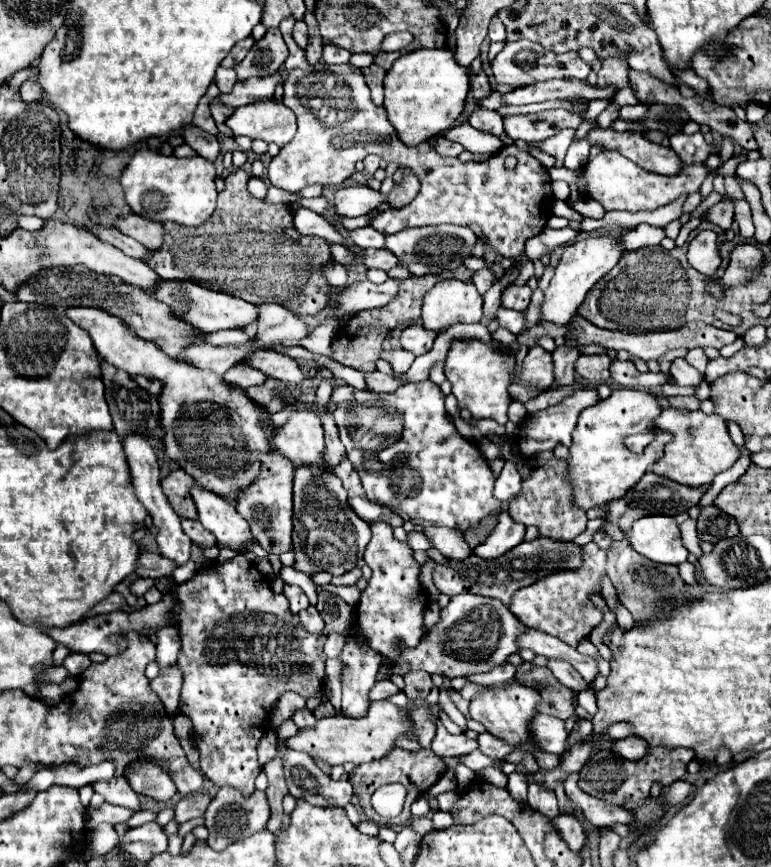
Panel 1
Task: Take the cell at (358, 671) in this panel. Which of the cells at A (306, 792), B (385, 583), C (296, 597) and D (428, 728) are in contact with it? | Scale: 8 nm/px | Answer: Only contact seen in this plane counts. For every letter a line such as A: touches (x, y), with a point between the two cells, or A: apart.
A: apart
B: touches (368, 645)
C: apart
D: touches (358, 716)

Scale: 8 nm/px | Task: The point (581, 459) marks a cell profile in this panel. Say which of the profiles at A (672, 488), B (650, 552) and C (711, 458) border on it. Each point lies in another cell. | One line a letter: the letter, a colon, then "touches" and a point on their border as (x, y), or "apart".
A: touches (629, 490)
B: apart
C: touches (666, 443)

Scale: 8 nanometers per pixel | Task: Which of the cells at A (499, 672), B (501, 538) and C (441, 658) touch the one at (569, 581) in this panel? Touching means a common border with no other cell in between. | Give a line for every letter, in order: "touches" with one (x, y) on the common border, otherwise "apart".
A: apart
B: apart
C: touches (516, 617)

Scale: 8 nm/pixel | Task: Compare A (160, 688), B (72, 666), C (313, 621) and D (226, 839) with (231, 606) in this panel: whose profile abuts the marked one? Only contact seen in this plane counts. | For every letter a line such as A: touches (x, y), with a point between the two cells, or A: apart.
A: touches (181, 685)
B: touches (80, 652)
C: touches (305, 628)
D: touches (236, 789)

